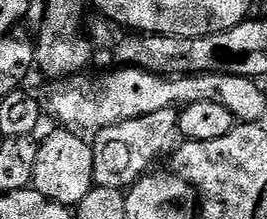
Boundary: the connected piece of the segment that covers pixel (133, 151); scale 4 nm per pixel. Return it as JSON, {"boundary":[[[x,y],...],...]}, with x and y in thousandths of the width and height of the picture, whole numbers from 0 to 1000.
{"boundary":[[[655,493],[573,511],[513,548],[468,548],[367,598],[348,630],[348,804],[360,849],[472,872],[551,795],[577,763],[566,753],[610,699],[622,708],[674,630],[670,502]]]}

